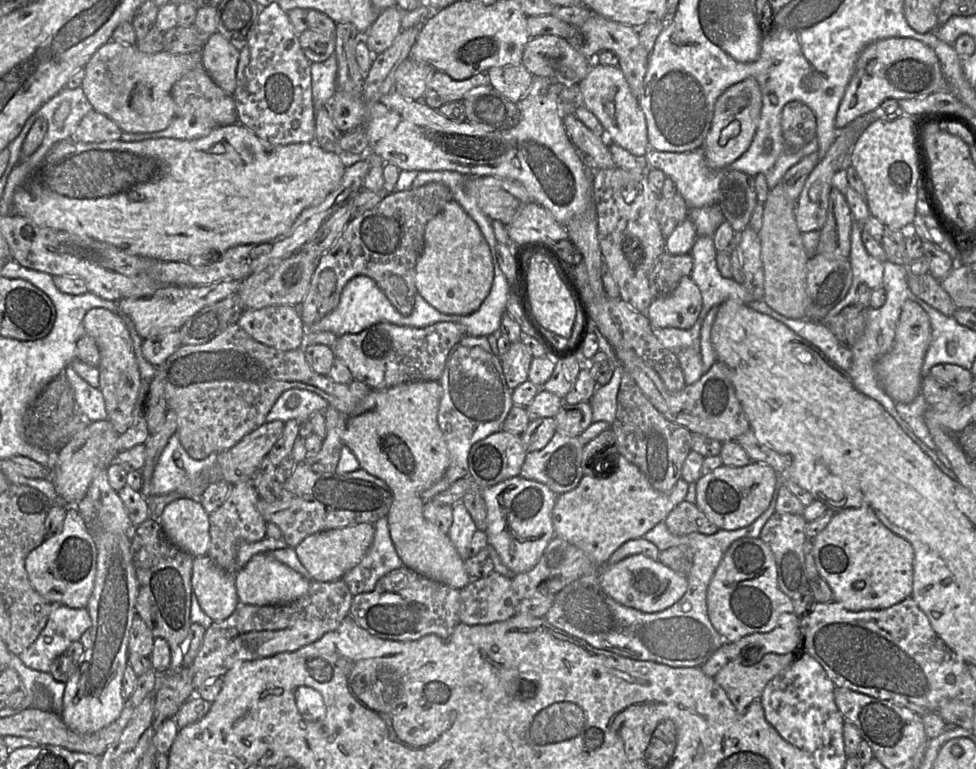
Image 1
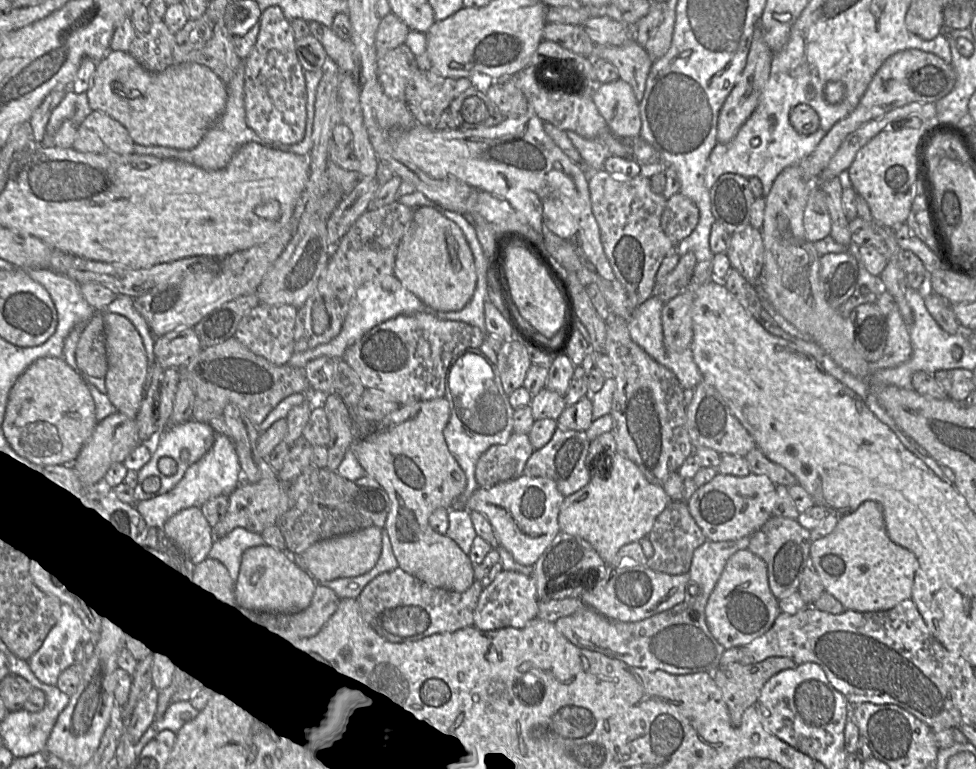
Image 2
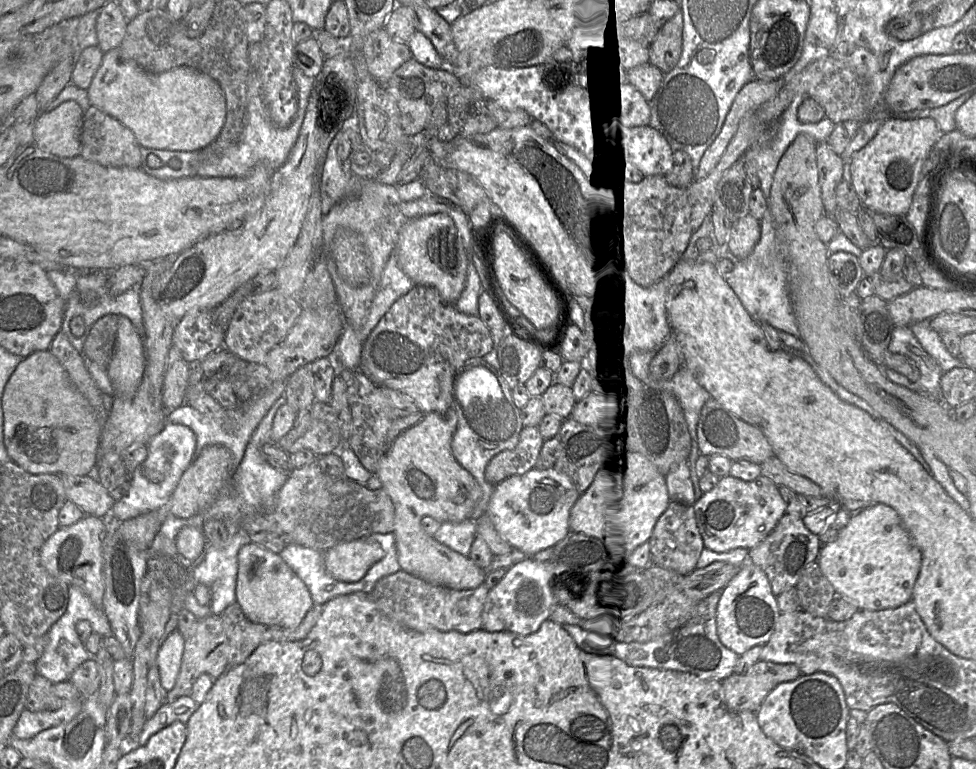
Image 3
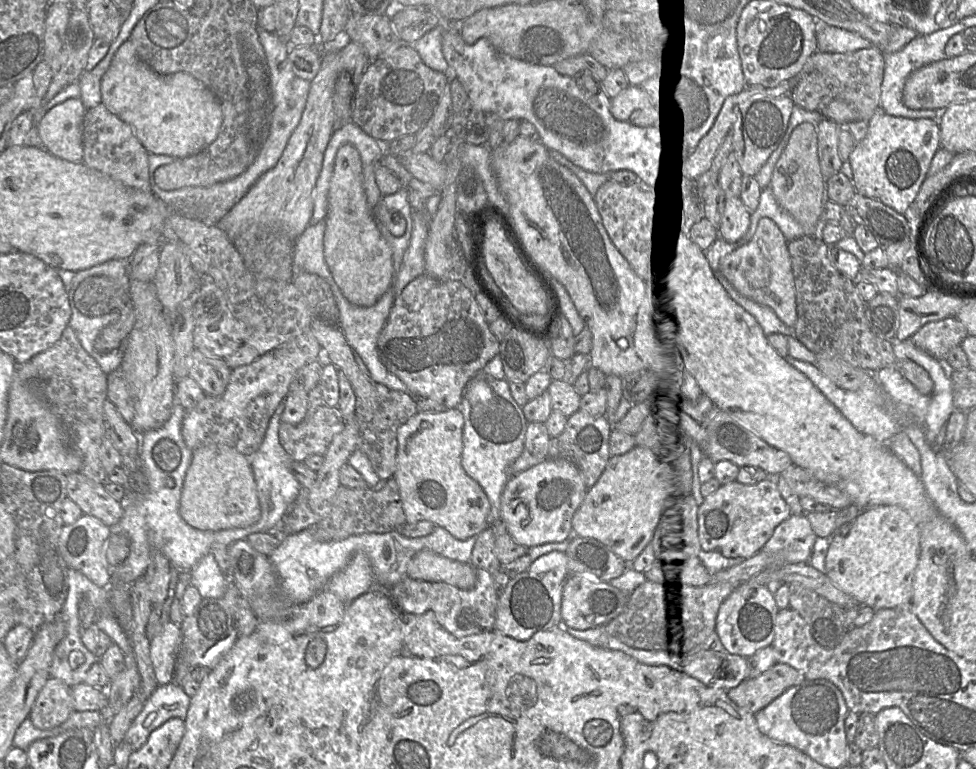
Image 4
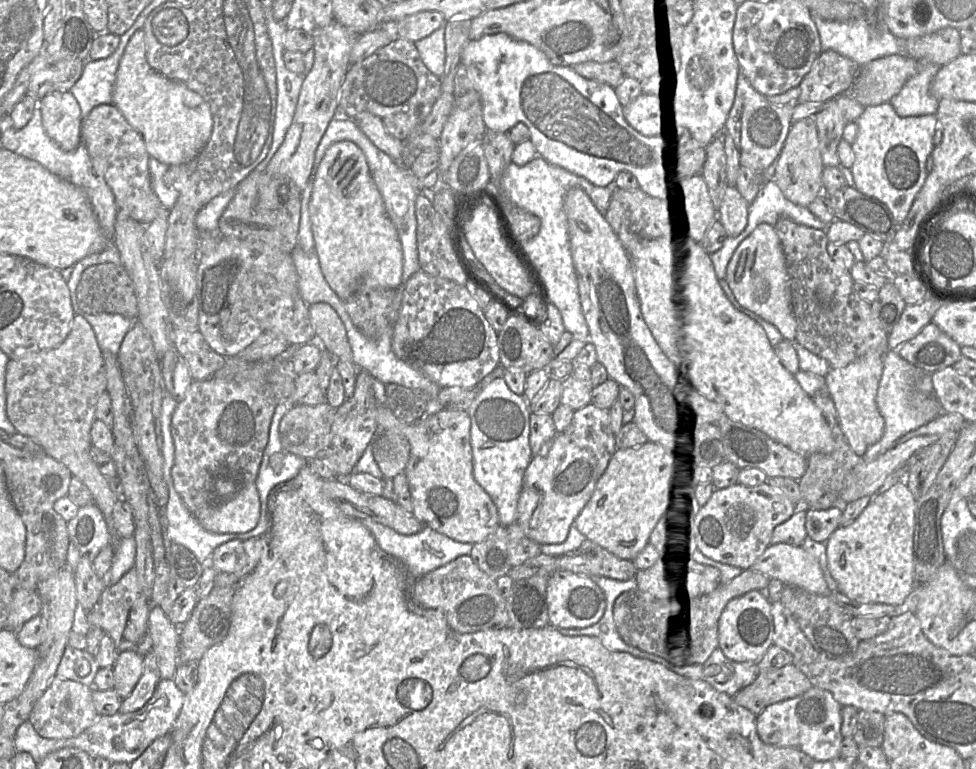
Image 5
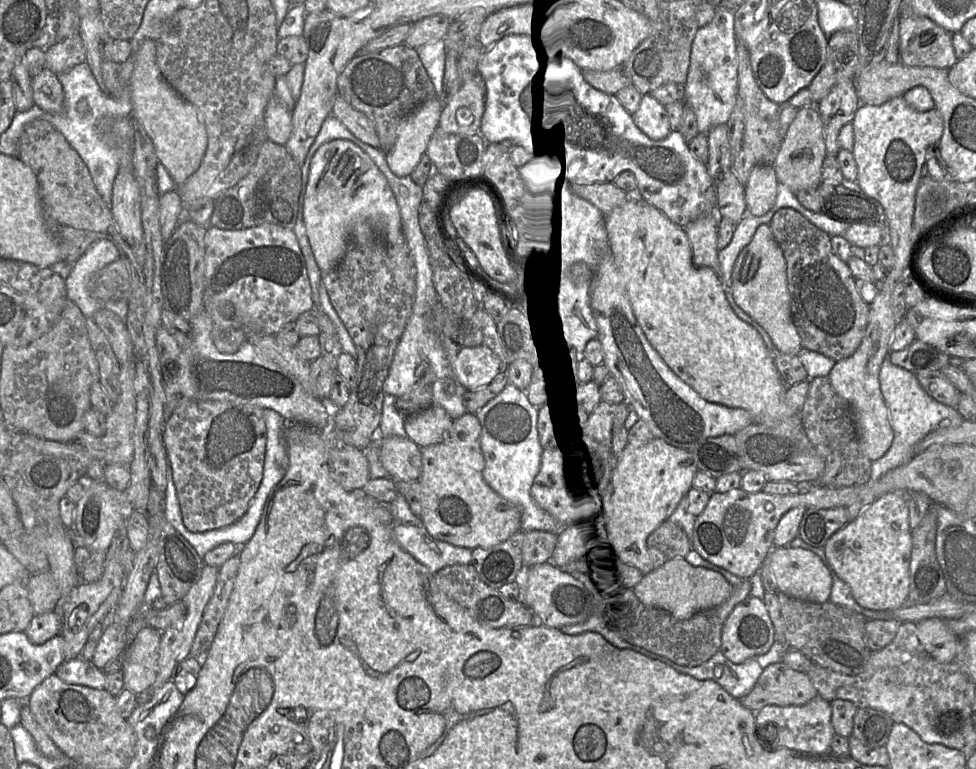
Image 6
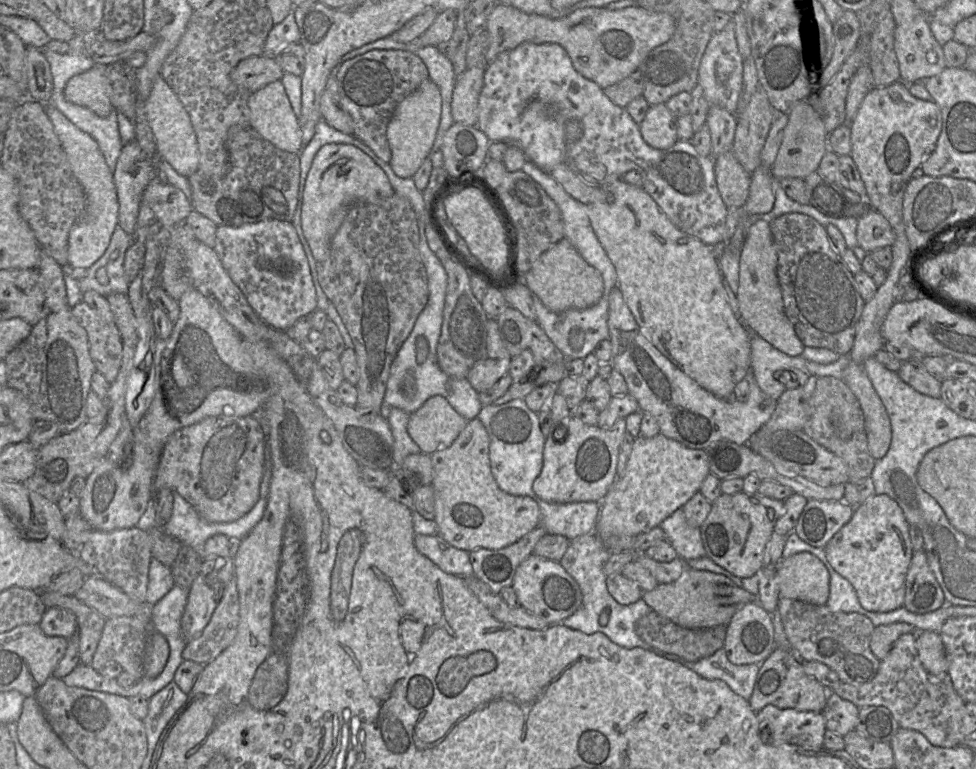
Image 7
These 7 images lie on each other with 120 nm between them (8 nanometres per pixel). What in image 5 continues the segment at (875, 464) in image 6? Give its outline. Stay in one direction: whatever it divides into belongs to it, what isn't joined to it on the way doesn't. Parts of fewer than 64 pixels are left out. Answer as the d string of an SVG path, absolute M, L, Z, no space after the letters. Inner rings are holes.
M889 350L883 356L883 370L876 395L877 407L885 423L881 439L870 446L863 461L873 461L889 450L902 436L926 425L942 411L940 402L935 396L931 376L902 359L895 350Z

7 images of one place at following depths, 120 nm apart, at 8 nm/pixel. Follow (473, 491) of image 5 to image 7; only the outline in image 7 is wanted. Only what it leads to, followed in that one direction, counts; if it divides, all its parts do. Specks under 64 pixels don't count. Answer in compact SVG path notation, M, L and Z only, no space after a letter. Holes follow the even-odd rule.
M478 418L468 420L465 428L448 448L430 455L434 478L435 518L438 534L452 546L468 552L479 548L500 549L509 546L540 525L538 504L528 496L514 496L501 490L490 467L489 435Z

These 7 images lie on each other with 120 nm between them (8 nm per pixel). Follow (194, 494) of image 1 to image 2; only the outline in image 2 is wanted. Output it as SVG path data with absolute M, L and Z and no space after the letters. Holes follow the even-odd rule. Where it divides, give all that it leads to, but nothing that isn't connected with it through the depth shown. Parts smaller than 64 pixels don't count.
M187 421L181 425L167 426L153 441L149 443L151 450L150 460L137 471L137 485L134 488L135 505L138 502L150 500L157 496L170 492L183 478L187 469L201 459L212 447L215 440L215 432L208 423L198 421ZM162 458L172 458L176 463L176 472L172 476L164 476L158 469L158 461ZM150 477L158 477L160 480L159 489L151 494L145 493L142 487L143 482Z

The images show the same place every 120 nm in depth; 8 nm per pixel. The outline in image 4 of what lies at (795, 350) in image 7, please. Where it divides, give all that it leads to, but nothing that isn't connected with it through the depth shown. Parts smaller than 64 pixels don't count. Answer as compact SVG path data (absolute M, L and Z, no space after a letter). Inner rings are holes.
M762 218L752 239L726 255L720 270L743 296L771 308L787 326L797 322L796 289L788 242L779 227L769 218Z

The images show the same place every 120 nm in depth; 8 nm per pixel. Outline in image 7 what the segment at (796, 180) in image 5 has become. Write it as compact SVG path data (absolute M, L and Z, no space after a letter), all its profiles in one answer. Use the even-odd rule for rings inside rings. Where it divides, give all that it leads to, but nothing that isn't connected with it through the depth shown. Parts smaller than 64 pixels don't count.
M805 99L800 100L788 111L788 121L784 128L782 142L770 173L772 177L778 179L784 177L804 179L810 173L817 171L828 148L828 133L822 115L818 114Z

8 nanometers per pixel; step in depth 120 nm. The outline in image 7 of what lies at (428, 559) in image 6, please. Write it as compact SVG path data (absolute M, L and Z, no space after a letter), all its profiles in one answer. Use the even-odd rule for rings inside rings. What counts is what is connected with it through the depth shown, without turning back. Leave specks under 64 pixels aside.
M415 533L414 544L421 554L429 558L442 571L460 577L475 575L469 552L452 546L439 534L422 535Z

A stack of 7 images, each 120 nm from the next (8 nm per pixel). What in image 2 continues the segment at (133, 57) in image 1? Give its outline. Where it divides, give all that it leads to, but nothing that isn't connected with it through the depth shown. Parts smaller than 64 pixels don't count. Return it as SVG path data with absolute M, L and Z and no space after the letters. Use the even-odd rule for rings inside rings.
M109 50L96 64L86 94L90 108L105 113L122 124L135 144L181 150L189 150L199 144L208 129L223 113L227 101L226 85L205 65L183 62L171 65L161 72L150 72L128 52L120 50Z

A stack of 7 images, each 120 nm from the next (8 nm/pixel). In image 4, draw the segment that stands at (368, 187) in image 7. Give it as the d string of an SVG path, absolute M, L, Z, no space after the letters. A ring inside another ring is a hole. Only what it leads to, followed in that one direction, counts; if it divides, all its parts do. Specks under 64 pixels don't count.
M351 144L342 145L335 156L328 191L328 210L323 237L325 262L337 286L352 304L369 307L392 282L392 251L370 214L362 186L362 162Z

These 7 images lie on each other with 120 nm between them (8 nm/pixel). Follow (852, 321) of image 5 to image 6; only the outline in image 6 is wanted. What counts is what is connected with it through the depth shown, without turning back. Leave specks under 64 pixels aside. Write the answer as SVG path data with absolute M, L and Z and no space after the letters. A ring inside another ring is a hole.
M789 207L779 209L769 226L786 261L791 315L801 338L802 348L821 353L836 362L850 357L858 349L865 335L870 305L859 294L847 263L834 254L831 237L801 213Z

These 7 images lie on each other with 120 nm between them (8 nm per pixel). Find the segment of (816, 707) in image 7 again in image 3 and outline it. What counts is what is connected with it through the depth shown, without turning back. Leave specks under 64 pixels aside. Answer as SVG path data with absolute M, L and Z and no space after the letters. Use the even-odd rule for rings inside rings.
M758 661L744 673L733 673L721 681L723 698L734 711L756 712L767 695L780 683L801 675L795 664Z

